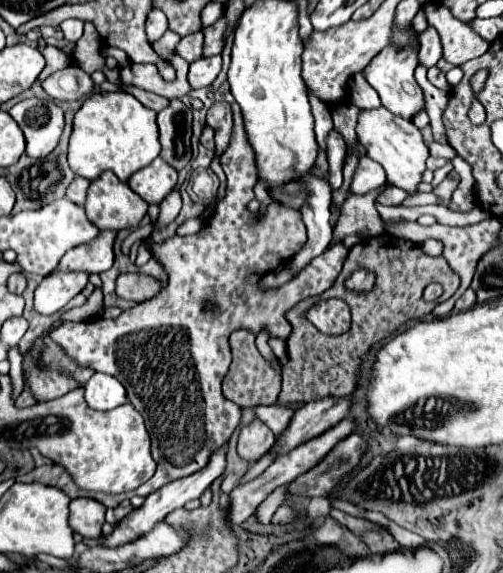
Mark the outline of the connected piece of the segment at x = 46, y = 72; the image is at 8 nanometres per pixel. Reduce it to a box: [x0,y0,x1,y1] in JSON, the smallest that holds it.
[38,46,70,80]

